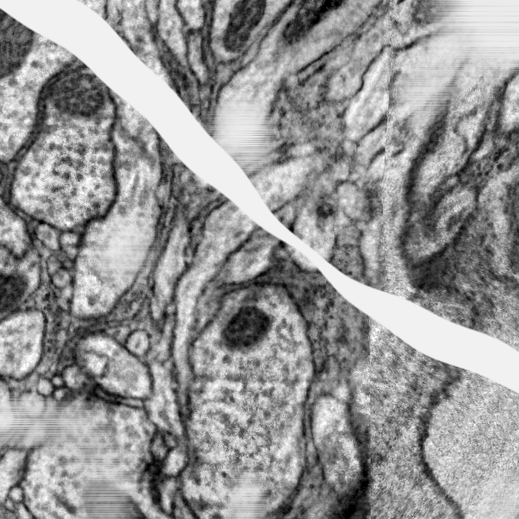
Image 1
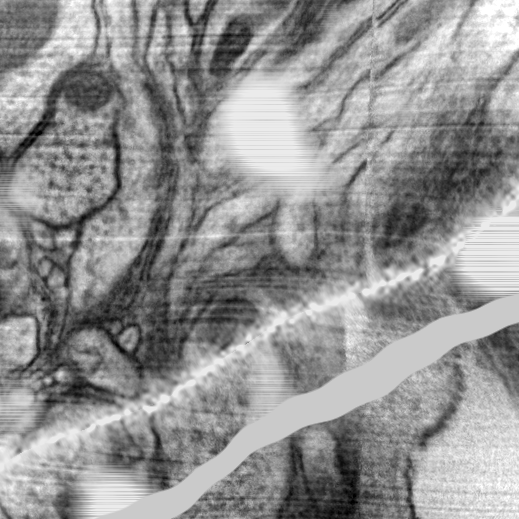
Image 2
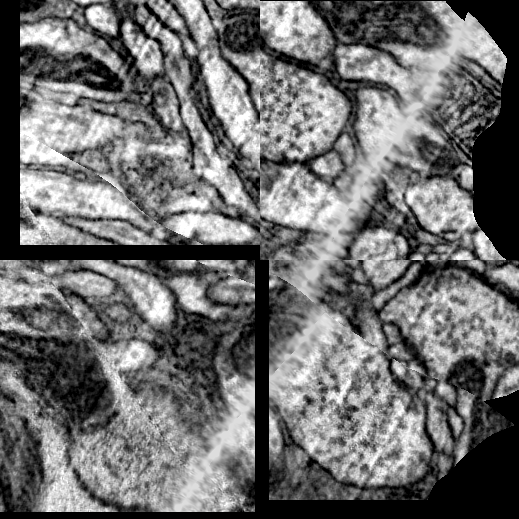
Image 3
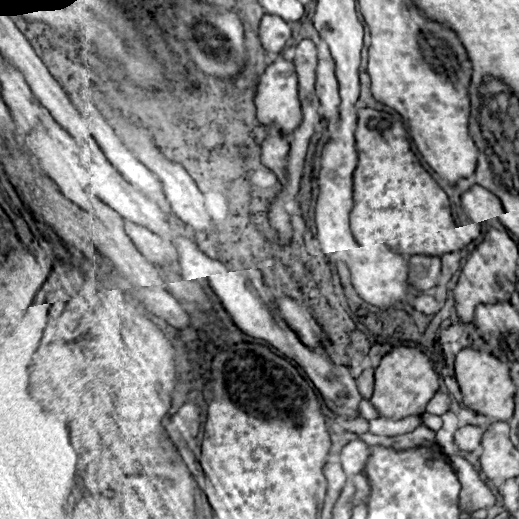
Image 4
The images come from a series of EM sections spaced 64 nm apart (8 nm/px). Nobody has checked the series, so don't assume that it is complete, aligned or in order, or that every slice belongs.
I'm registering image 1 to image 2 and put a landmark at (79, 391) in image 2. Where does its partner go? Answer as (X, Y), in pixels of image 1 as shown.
(89, 395)

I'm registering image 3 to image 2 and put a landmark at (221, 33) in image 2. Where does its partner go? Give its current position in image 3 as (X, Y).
(102, 62)

